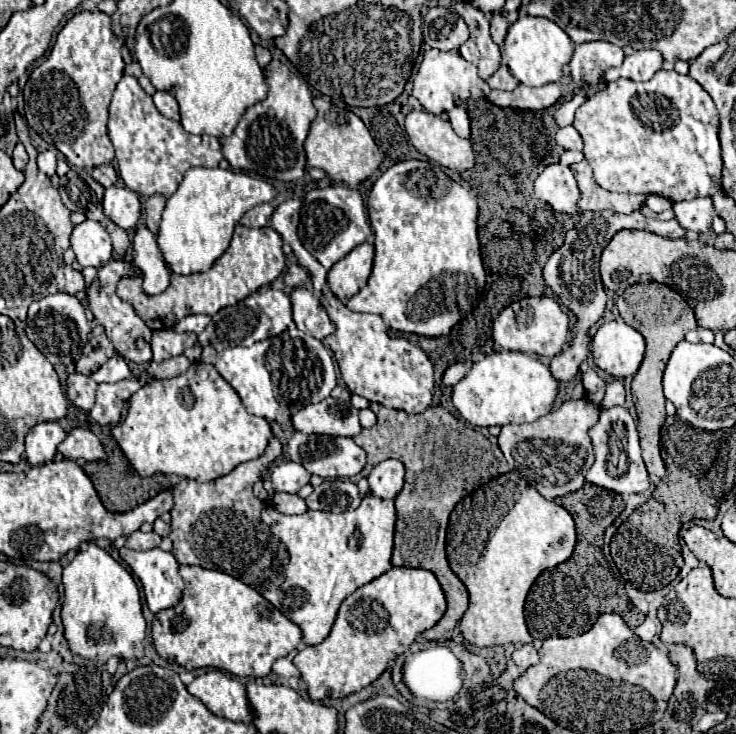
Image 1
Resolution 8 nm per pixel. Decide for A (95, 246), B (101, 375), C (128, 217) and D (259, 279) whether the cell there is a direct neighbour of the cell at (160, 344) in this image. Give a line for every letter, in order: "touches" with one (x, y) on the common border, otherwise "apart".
A: apart
B: apart
C: apart
D: touches (163, 329)

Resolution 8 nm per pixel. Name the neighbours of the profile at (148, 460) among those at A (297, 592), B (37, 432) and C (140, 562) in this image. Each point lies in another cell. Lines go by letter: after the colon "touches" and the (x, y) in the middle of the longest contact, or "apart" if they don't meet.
A: touches (231, 471)
B: apart
C: apart

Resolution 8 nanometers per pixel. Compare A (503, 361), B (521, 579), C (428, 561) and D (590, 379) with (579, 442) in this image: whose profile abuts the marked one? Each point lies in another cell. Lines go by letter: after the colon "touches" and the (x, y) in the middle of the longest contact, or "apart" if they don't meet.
A: touches (529, 421)
B: touches (532, 486)
C: touches (504, 456)
D: touches (592, 402)

